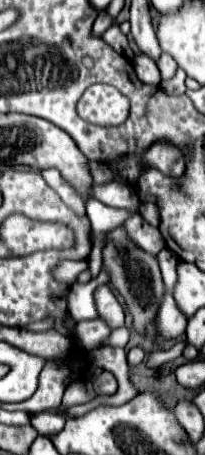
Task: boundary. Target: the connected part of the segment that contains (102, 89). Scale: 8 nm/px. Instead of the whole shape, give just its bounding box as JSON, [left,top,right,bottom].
[79,85,129,125]

